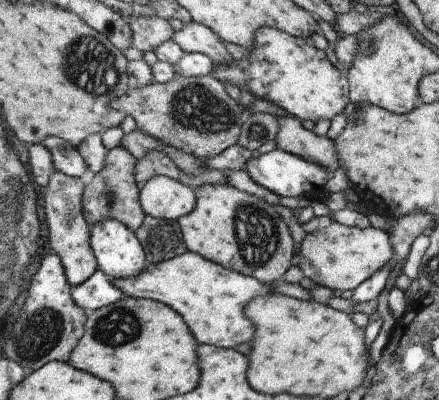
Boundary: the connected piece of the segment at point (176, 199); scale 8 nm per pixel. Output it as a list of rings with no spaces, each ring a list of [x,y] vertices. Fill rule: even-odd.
[[[167,175],[151,179],[143,187],[141,199],[148,215],[169,221],[180,221],[185,215],[191,215],[198,203],[193,187]]]

